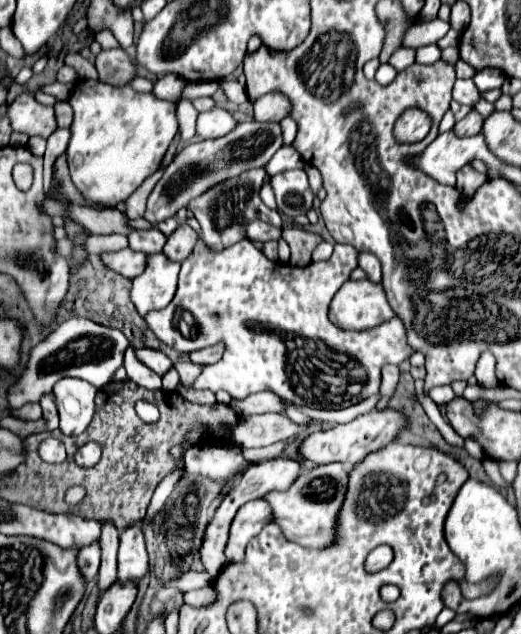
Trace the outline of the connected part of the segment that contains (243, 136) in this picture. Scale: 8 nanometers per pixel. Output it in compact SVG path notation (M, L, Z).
M258 121L240 123L232 133L218 137L218 139L190 143L174 157L174 161L166 167L162 179L152 189L152 193L148 197L144 219L150 221L152 225L158 225L160 221L174 217L178 209L186 207L190 199L198 197L212 185L226 181L228 177L236 177L248 169L264 167L280 147L282 147L280 125L278 123L258 123Z

